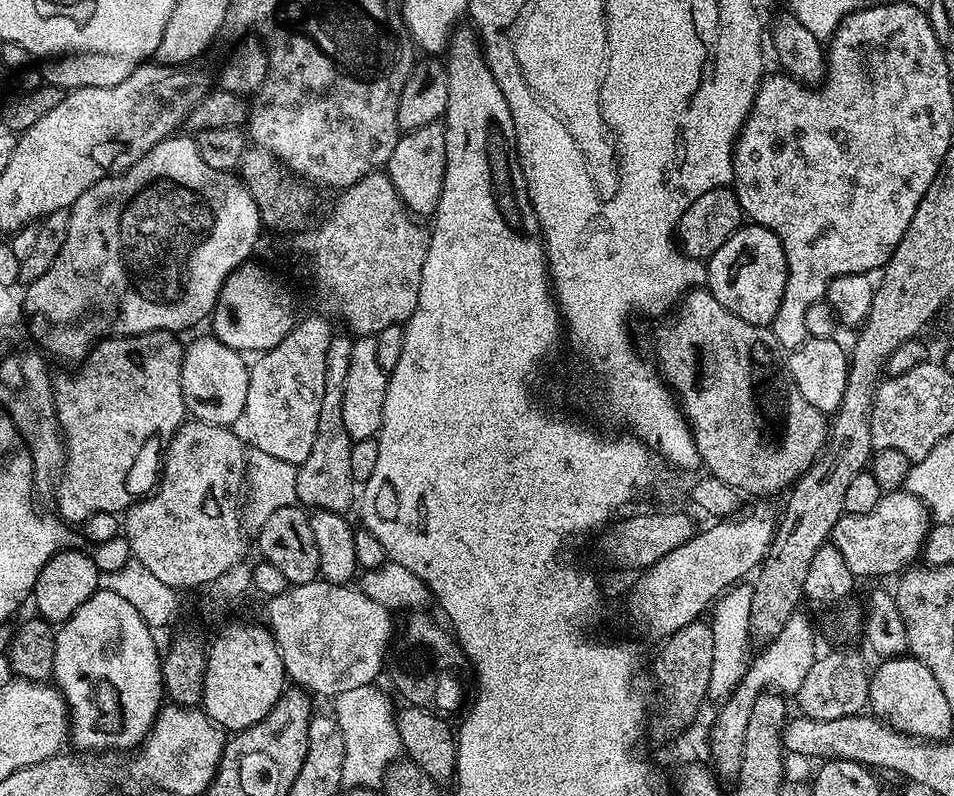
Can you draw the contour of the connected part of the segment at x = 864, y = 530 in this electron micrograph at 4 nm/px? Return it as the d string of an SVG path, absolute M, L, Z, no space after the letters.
M901 490L881 495L872 512L841 516L830 536L842 558L846 558L846 566L850 566L853 577L895 577L913 563L911 560L915 556L921 555L929 531L930 513L924 503L917 496Z

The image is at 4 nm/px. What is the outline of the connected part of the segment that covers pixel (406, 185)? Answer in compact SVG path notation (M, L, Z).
M440 122L416 127L413 132L404 132L394 146L394 154L390 154L386 165L386 175L390 178L394 190L398 190L404 205L417 217L428 218L435 213L442 194L445 174L446 134L443 123Z

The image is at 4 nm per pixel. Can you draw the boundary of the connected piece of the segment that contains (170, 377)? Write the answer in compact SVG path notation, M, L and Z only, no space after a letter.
M166 330L137 336L110 336L89 351L77 372L55 377L56 423L64 439L66 459L64 477L56 486L54 501L65 524L83 525L90 514L99 512L123 513L155 489L162 467L162 444L152 439L157 436L161 442L171 440L186 419L180 381L185 345L180 344L180 339L177 333Z

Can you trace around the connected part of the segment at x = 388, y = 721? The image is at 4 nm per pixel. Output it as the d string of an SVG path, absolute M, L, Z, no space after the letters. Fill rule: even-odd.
M367 684L358 686L358 690L346 690L341 696L335 697L336 725L342 730L342 742L346 746L346 762L344 764L395 764L401 755L402 749L399 732L396 729L397 713L392 710L392 704L384 692L379 692L376 686Z

